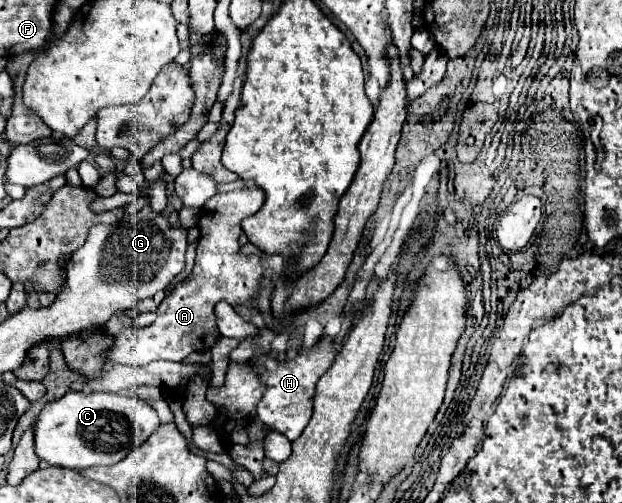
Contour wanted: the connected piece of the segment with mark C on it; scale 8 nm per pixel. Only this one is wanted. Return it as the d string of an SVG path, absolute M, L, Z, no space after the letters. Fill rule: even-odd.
M75 393L45 405L35 421L35 451L39 459L55 467L87 469L95 465L113 465L129 451L139 447L159 429L157 411L137 399L117 393Z

